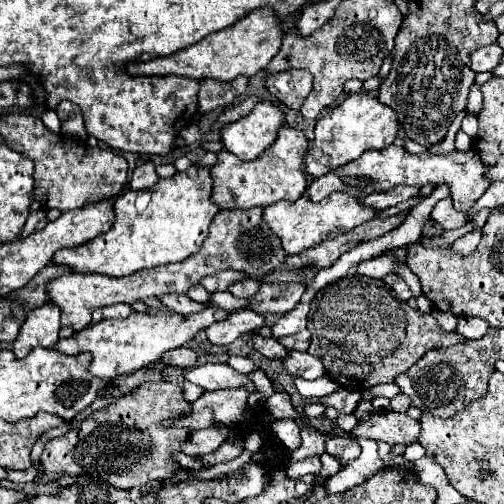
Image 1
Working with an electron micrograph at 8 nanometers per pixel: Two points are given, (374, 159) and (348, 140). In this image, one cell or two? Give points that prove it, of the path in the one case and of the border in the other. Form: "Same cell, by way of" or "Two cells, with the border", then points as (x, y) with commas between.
Two cells, with the border (314, 179), (324, 176), (328, 172), (333, 172), (344, 166), (344, 164), (348, 164), (348, 162), (357, 160), (368, 150), (381, 150), (394, 143)

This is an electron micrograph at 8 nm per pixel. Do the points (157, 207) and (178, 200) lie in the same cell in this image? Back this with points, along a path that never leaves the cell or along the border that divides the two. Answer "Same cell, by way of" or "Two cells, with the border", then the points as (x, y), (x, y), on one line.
Same cell, by way of (168, 203)

